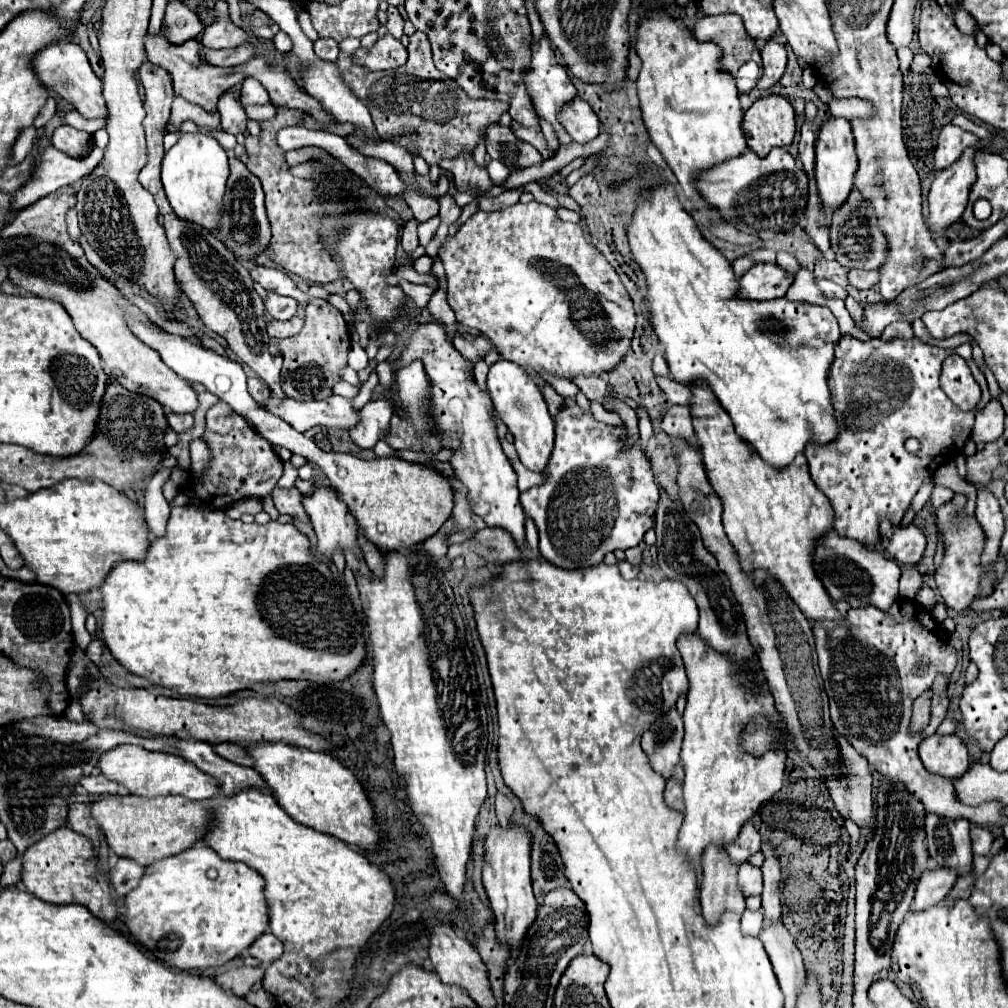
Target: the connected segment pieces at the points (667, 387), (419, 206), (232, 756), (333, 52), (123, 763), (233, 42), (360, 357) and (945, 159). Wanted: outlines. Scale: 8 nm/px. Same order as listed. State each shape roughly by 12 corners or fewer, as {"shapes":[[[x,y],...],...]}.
{"shapes":[[[667,377],[656,382],[671,403],[688,405],[691,391],[687,385]],[[406,187],[406,203],[420,223],[438,215],[438,201]],[[220,743],[214,751],[224,759],[254,767],[250,757],[240,745]],[[316,39],[314,53],[336,61],[340,49],[334,39]],[[120,745],[102,755],[102,775],[140,797],[220,793],[192,761]],[[216,1],[216,23],[202,33],[208,49],[248,43],[244,29],[228,17],[226,1]],[[352,343],[348,365],[360,371],[368,365],[368,355],[360,343]],[[946,125],[940,133],[934,169],[954,165],[964,147],[990,149],[992,143]]]}

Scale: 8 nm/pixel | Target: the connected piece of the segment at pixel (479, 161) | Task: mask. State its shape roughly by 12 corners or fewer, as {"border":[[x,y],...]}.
{"border":[[481,131],[480,141],[473,152],[476,164],[486,166],[485,136]]}

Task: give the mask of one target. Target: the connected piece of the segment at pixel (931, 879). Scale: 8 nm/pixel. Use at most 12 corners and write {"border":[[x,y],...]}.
{"border":[[954,869],[924,871],[912,903],[924,911],[940,903],[958,879]]}

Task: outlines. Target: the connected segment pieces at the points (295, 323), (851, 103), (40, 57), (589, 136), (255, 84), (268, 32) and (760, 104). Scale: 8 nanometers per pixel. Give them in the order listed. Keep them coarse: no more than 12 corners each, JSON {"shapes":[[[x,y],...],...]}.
{"shapes":[[[292,317],[288,323],[272,321],[270,337],[296,335],[302,329],[302,319]],[[832,99],[828,109],[844,119],[872,115],[872,105],[860,99]],[[72,41],[40,51],[36,75],[82,117],[108,119],[102,81]],[[578,95],[558,121],[576,143],[600,133],[596,113]],[[242,81],[242,103],[268,103],[260,81]],[[264,13],[252,17],[252,33],[258,39],[272,41],[280,31],[276,23]],[[758,99],[742,121],[748,147],[766,157],[794,139],[788,99]]]}

